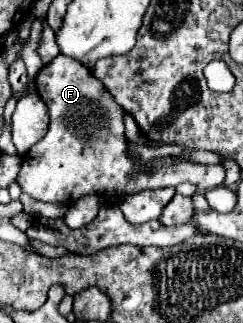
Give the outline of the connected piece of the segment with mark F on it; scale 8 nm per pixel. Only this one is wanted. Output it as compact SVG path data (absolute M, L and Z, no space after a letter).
M58 54L50 64L42 66L34 82L36 92L48 106L50 126L46 136L22 156L22 170L16 180L22 192L34 200L72 206L76 200L96 194L104 202L116 204L124 196L148 188L168 188L180 182L192 182L200 190L210 190L224 182L222 166L176 160L174 156L154 158L150 162L134 160L124 136L124 116L118 116L122 108L82 62Z

